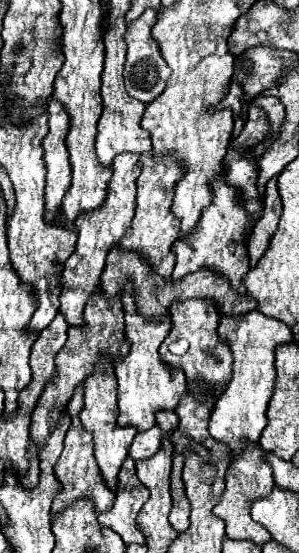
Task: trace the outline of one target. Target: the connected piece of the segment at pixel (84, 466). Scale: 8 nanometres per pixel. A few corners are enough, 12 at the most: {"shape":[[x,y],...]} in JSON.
{"shape":[[82,385],[68,403],[72,417],[54,465],[62,483],[52,521],[76,499],[96,513],[114,505],[98,473],[94,441],[82,429]]}

